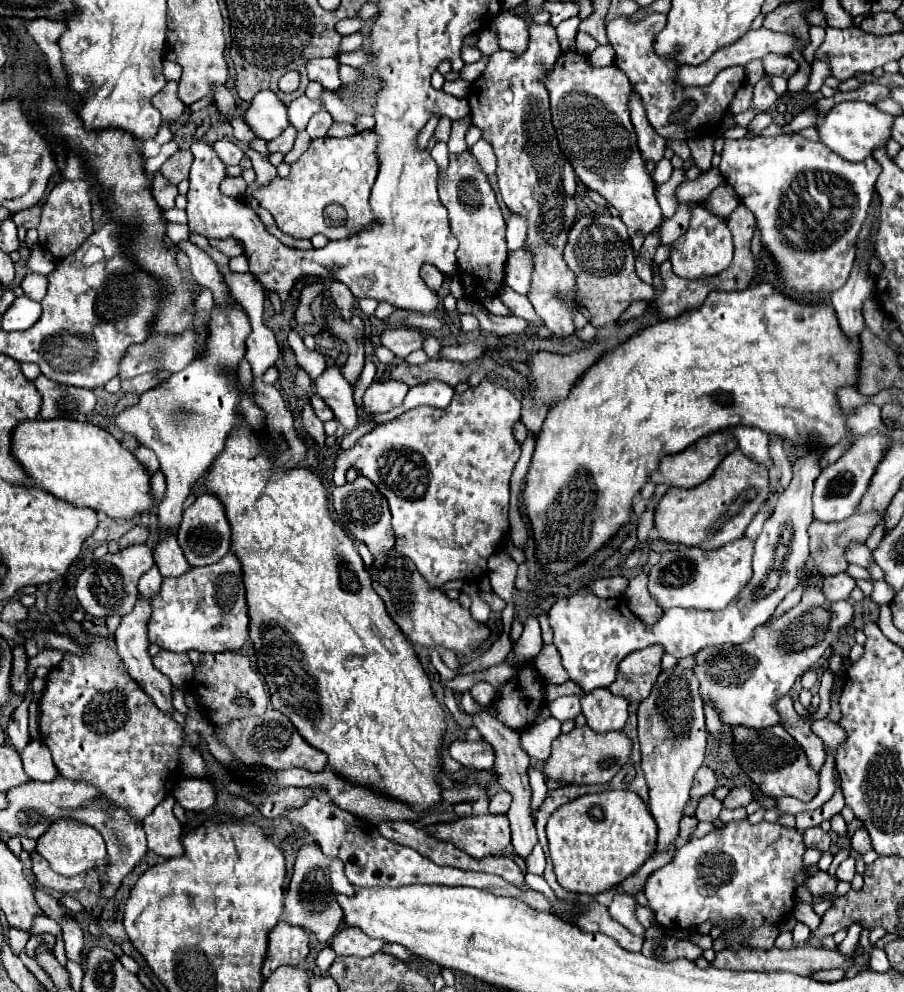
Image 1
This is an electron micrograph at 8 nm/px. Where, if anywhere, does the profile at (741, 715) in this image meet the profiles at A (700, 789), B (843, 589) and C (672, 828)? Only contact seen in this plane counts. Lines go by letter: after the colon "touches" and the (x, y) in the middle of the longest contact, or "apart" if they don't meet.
A: apart
B: touches (828, 599)
C: touches (698, 685)

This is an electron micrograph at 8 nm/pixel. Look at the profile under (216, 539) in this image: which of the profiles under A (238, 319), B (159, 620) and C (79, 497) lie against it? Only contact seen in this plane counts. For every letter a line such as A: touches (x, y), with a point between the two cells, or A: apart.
A: touches (180, 520)
B: touches (211, 563)
C: apart

